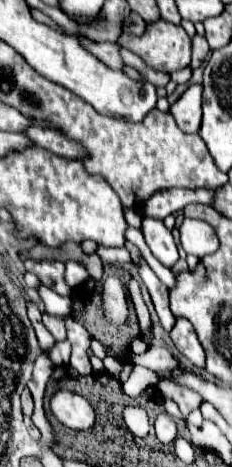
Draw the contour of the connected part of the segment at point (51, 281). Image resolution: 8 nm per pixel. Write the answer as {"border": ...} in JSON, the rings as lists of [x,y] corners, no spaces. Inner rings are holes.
{"border":[[[26,260],[24,266],[28,272],[36,274],[44,286],[52,288],[60,296],[68,296],[68,298],[72,296],[72,288],[64,280],[64,262],[60,262],[60,260],[42,260],[42,262]]]}

